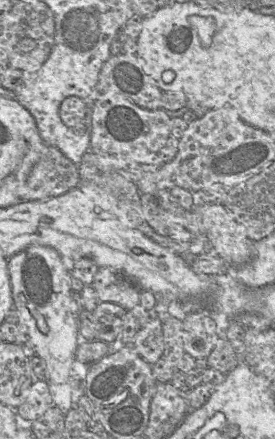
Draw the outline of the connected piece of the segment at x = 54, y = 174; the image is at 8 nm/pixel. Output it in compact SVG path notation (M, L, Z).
M47 146L19 189L21 202L42 201L61 196L78 187L78 165L59 149Z

